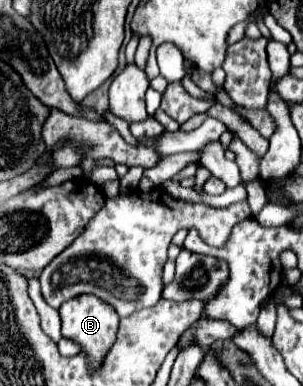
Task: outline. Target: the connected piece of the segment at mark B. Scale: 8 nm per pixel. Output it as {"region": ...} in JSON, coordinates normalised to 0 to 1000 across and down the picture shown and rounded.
{"region":[[[277,762],[277,772],[244,772],[238,782],[211,782],[211,793],[198,793],[191,808],[205,824],[205,870],[264,896],[264,912],[284,922],[297,959],[323,959],[356,907],[370,902],[389,860],[396,824],[383,824],[383,813],[370,808],[370,793],[343,793],[330,772],[304,772]]]}

